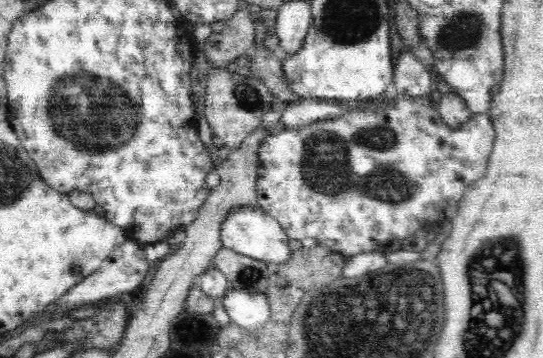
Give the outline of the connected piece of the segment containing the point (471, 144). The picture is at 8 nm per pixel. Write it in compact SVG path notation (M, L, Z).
M393 93L391 101L380 109L380 107L370 107L350 111L336 118L326 118L326 120L318 120L310 122L302 128L288 128L280 132L280 134L271 135L264 139L258 149L258 200L257 205L262 208L266 214L275 218L282 229L285 231L287 238L290 240L302 241L305 238L316 239L318 245L325 246L332 252L341 253L347 256L355 254L379 251L384 245L392 240L404 240L407 237L415 236L425 229L426 226L445 226L452 220L454 214L460 206L462 196L467 190L472 188L474 182L478 182L488 167L488 159L494 142L494 127L491 118L484 114L471 114L468 120L465 120L458 127L451 127L445 123L440 117L440 113L430 94L417 97L411 97L400 93Z

